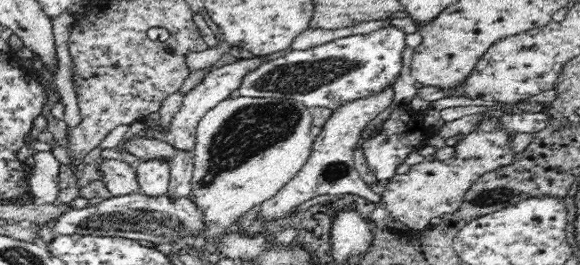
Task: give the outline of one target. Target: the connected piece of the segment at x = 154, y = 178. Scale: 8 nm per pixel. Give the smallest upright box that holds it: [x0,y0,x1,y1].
[137,158,171,196]

